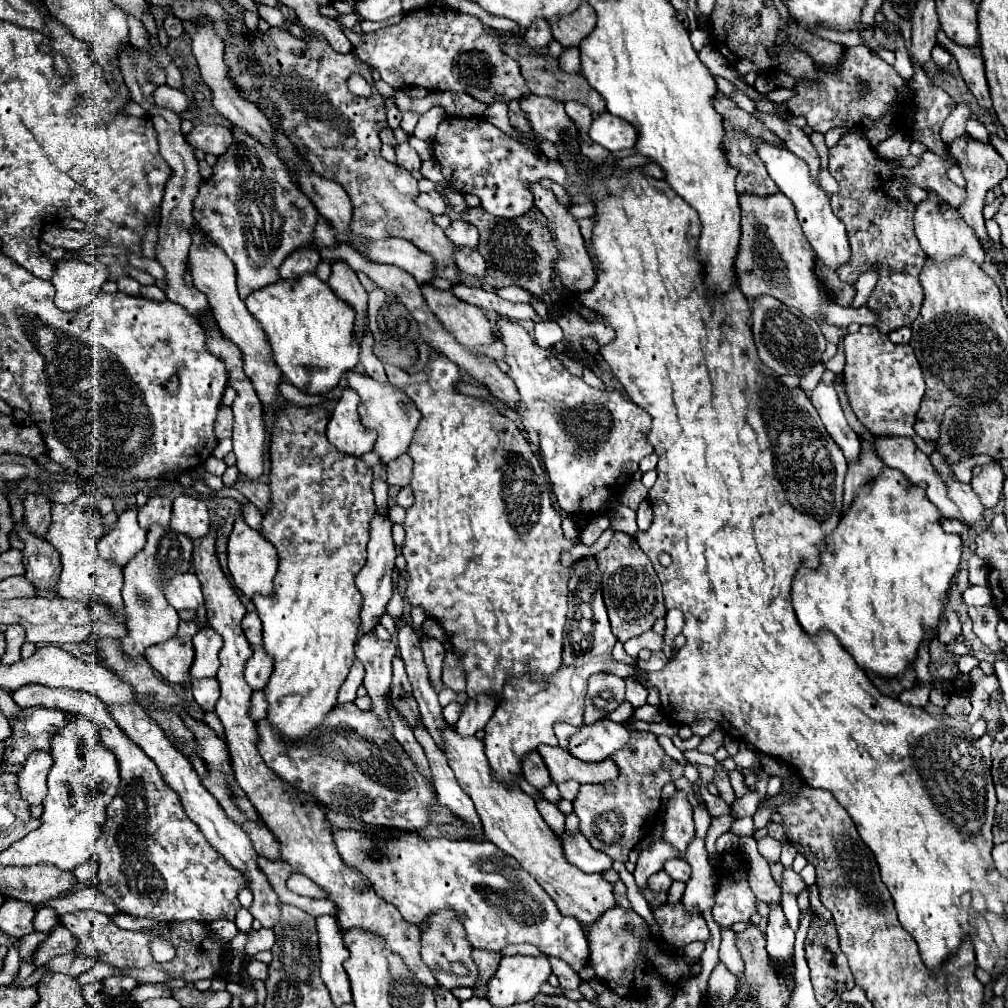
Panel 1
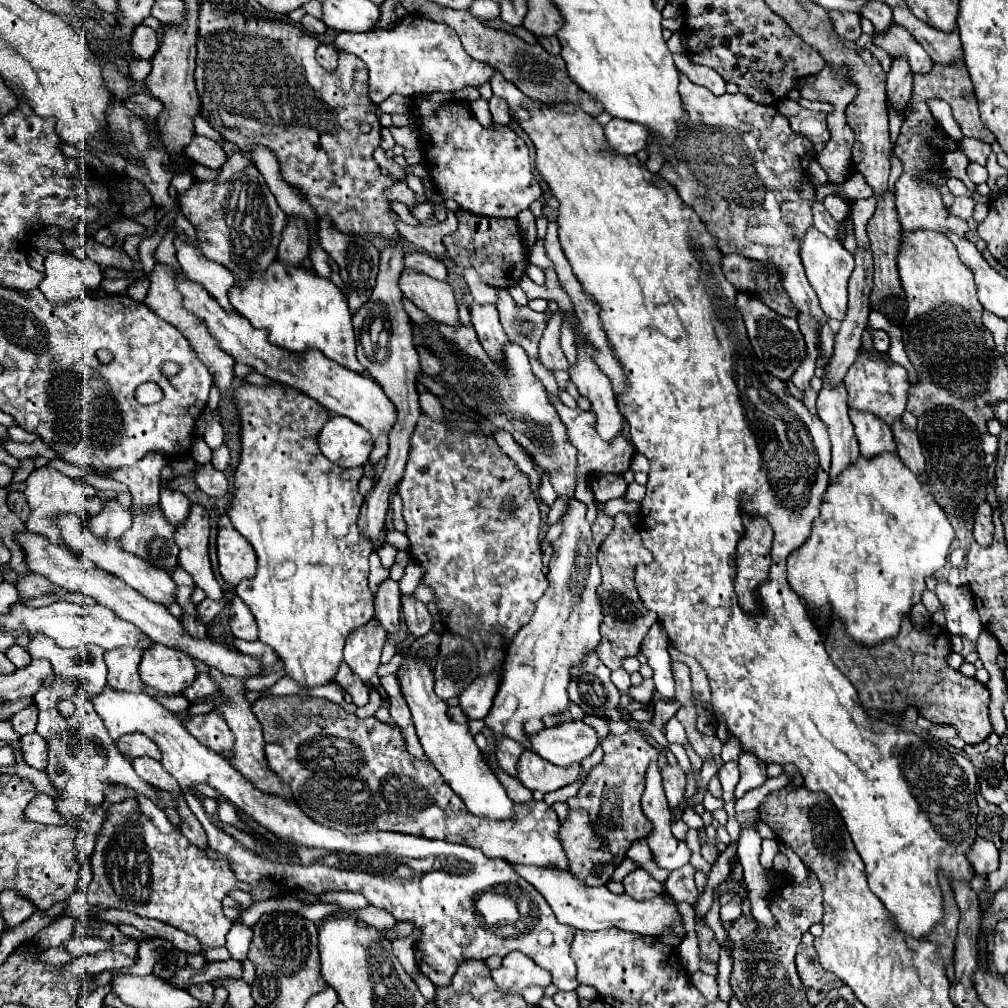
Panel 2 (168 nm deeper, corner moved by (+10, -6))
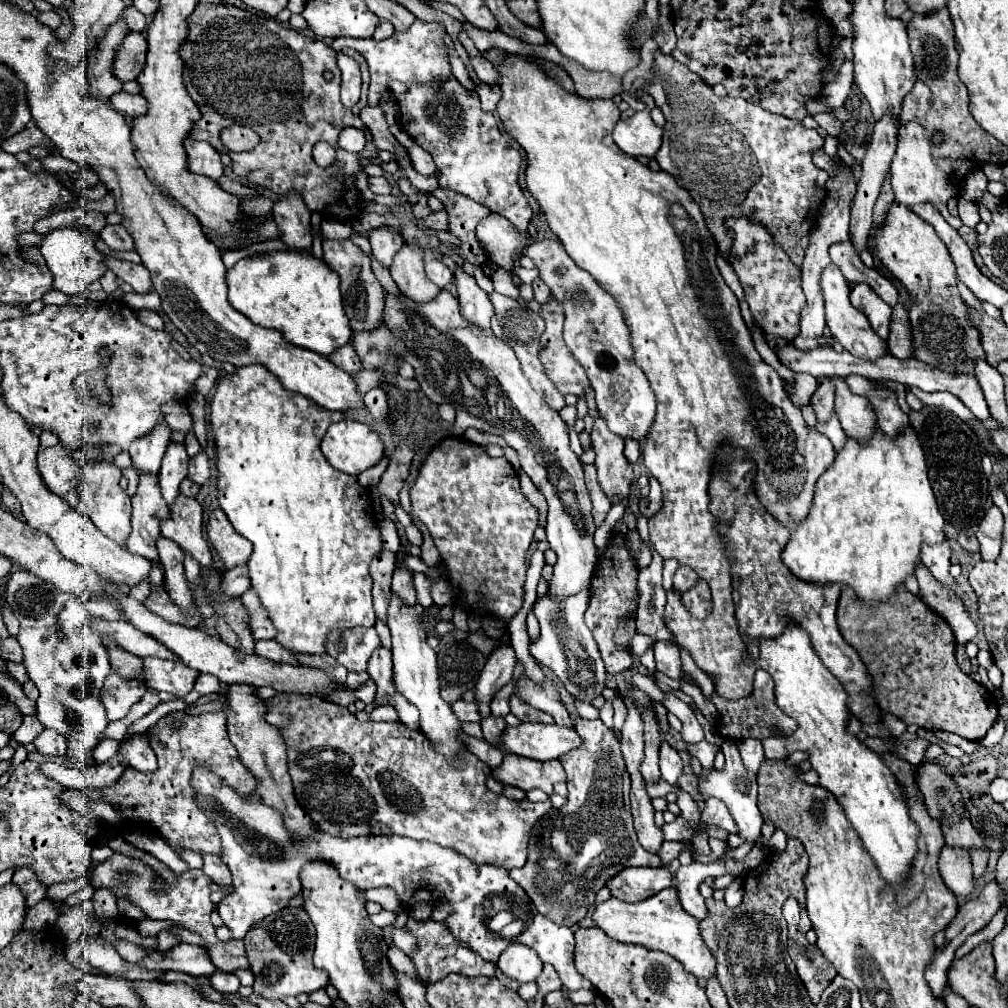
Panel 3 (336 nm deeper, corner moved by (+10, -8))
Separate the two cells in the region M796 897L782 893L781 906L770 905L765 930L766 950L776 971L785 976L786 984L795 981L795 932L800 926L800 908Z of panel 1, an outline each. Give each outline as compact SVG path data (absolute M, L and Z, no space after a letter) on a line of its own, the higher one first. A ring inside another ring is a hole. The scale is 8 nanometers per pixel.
M782 893L781 908L792 931L797 932L800 926L800 908L796 897Z
M770 905L765 930L766 950L776 971L785 976L786 984L795 981L795 932L790 929L781 906Z

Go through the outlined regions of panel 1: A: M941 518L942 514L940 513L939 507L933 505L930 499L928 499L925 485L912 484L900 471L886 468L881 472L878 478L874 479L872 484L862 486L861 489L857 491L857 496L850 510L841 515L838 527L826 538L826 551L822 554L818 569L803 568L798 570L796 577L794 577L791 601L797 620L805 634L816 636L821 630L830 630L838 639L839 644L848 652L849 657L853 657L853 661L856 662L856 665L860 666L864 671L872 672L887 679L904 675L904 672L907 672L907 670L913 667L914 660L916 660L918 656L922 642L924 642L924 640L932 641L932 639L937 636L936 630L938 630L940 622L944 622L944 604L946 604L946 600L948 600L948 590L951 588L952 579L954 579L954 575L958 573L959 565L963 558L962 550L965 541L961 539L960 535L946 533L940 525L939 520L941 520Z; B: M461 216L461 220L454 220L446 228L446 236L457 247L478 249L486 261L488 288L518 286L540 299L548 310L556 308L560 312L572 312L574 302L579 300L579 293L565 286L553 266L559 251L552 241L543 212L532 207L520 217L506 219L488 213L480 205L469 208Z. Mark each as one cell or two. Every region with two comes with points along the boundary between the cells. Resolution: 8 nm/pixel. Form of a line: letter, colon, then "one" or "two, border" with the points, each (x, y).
A: one
B: two, border (461, 220), (464, 219), (475, 227), (478, 234), (477, 248)

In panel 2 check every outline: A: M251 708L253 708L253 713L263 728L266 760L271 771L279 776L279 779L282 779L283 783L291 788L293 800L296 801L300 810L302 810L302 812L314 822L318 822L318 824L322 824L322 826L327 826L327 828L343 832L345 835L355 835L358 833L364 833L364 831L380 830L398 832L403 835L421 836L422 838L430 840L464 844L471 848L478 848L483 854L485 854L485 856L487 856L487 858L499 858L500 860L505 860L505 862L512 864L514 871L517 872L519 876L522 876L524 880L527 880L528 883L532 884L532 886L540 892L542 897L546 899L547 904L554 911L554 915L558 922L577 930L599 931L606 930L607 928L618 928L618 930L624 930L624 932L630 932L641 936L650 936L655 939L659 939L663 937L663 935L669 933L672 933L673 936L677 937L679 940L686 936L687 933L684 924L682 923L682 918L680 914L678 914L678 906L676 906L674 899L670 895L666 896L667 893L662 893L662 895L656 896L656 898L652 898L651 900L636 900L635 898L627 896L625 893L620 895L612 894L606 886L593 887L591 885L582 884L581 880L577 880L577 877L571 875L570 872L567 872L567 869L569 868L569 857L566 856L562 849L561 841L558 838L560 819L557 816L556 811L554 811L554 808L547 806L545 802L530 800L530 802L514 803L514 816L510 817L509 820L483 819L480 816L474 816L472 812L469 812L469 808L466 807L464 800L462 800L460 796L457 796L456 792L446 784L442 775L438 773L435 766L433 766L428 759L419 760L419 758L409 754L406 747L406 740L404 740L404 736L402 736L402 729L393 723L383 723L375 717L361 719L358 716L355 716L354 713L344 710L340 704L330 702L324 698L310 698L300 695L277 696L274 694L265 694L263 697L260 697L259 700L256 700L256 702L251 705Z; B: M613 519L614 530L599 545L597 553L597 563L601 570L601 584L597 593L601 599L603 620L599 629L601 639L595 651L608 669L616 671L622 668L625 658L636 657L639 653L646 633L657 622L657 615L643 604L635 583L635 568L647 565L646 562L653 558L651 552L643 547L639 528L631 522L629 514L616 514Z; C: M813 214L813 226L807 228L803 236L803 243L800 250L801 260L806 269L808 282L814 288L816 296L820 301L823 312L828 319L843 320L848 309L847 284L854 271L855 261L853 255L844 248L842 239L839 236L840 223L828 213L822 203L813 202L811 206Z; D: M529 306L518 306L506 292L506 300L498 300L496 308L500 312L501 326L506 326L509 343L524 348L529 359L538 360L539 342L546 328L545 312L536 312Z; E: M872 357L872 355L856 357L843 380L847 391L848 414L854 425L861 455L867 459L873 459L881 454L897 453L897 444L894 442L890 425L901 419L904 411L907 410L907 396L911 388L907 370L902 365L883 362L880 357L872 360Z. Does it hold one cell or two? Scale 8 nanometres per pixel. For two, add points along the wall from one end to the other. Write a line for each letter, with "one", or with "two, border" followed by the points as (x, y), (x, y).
A: two, border (513, 865), (554, 866), (566, 870)
B: one
C: two, border (813, 226), (830, 238), (841, 242)
D: one
E: two, border (849, 408), (870, 412), (889, 425)

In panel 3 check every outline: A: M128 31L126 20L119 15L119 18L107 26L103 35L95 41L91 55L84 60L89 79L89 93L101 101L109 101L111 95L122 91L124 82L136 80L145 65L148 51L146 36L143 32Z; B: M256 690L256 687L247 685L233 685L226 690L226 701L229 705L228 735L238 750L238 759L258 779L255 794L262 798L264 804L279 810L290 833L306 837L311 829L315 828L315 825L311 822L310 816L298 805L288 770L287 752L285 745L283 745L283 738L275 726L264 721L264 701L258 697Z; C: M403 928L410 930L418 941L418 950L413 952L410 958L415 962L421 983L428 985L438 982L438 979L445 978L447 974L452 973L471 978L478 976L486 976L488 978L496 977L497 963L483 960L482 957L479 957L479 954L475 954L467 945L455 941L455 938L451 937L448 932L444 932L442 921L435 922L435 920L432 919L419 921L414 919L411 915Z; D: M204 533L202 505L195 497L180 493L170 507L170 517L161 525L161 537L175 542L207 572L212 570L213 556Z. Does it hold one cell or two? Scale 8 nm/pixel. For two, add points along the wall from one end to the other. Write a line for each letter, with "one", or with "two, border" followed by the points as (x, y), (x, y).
A: two, border (129, 33), (117, 48), (116, 55), (113, 58), (113, 73), (123, 82)
B: one
C: one
D: one

